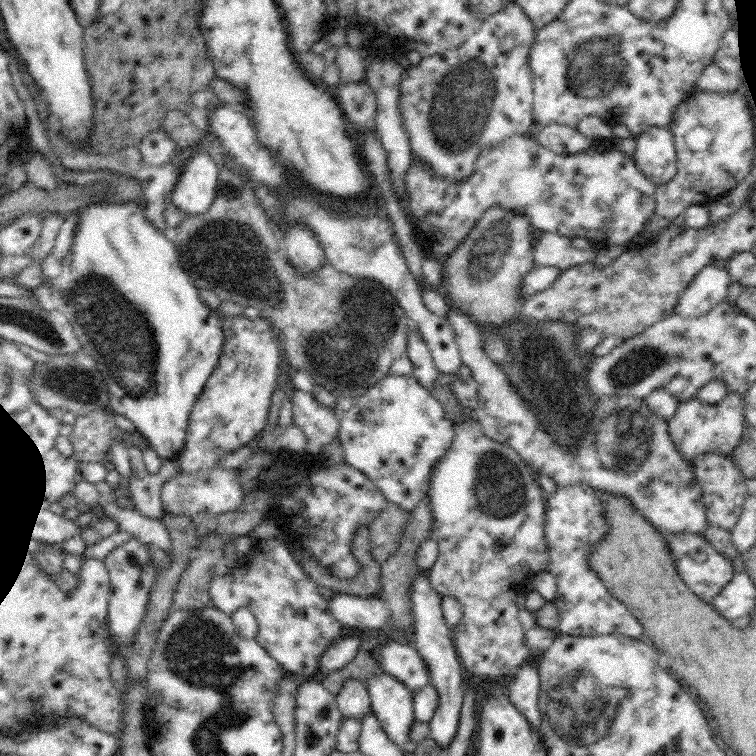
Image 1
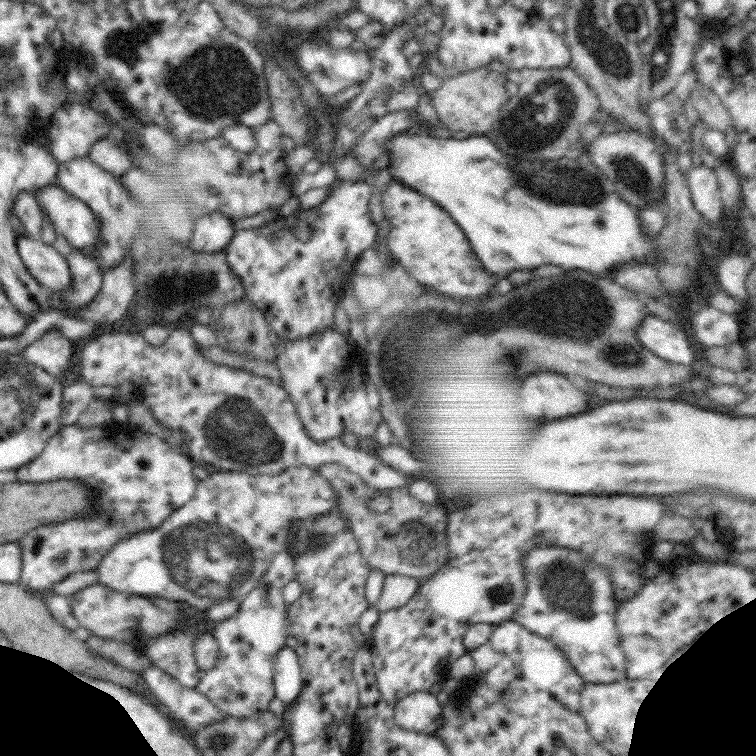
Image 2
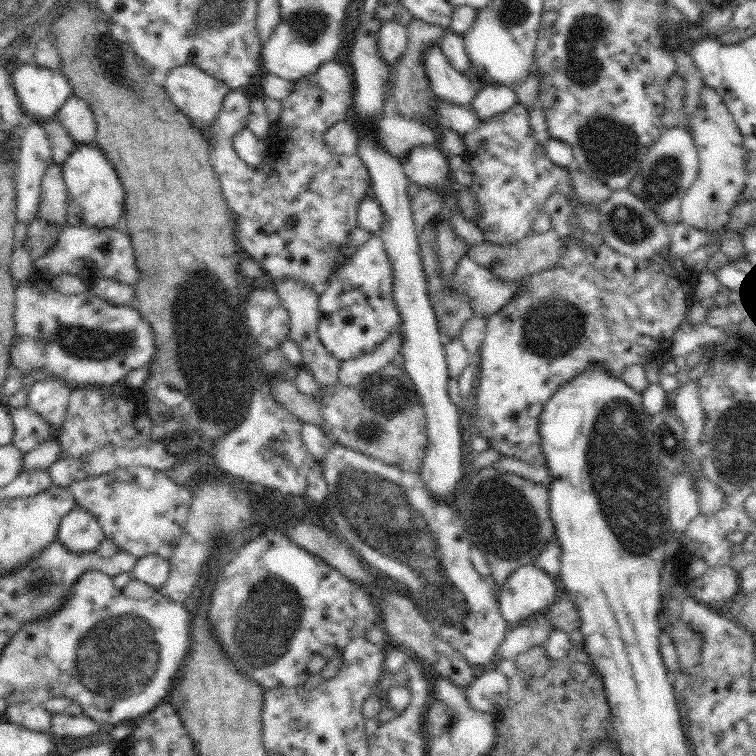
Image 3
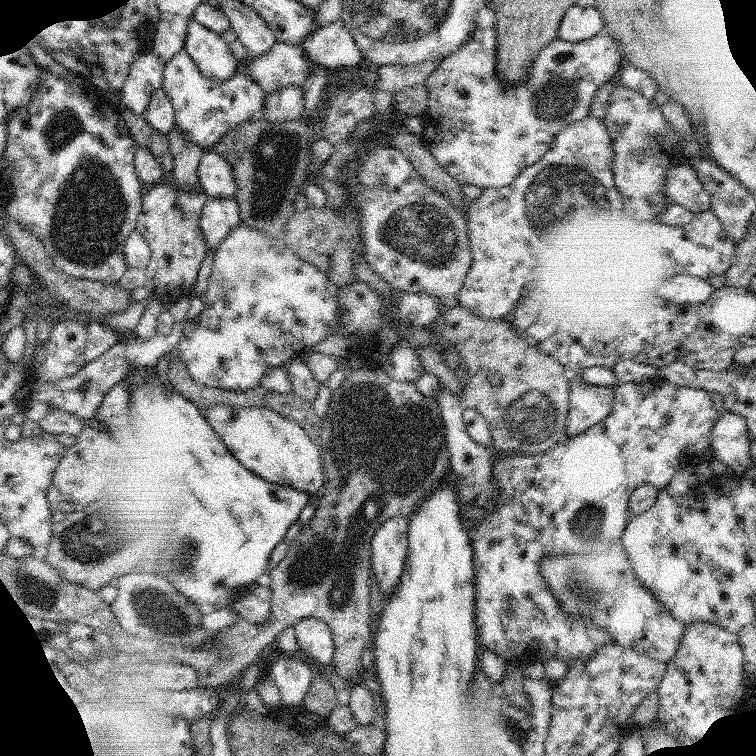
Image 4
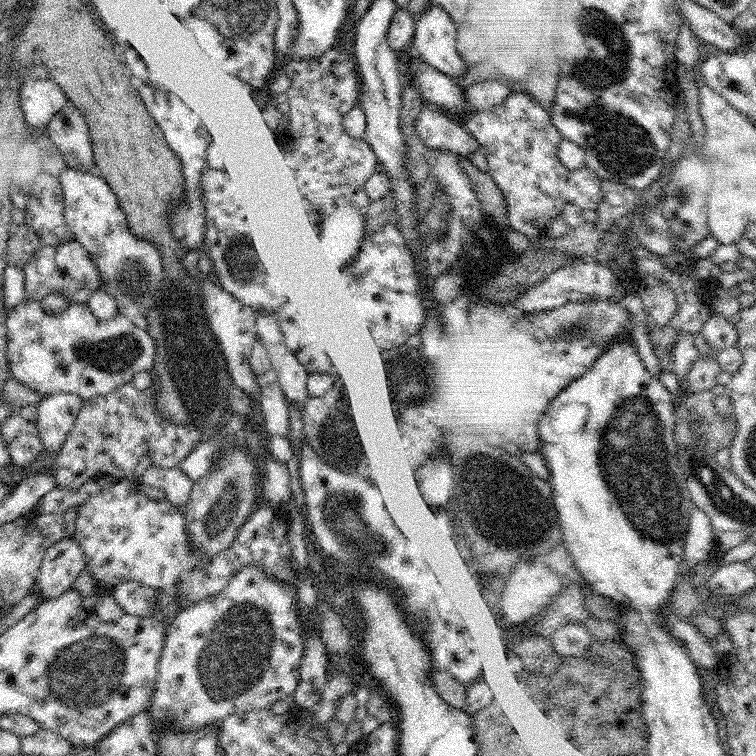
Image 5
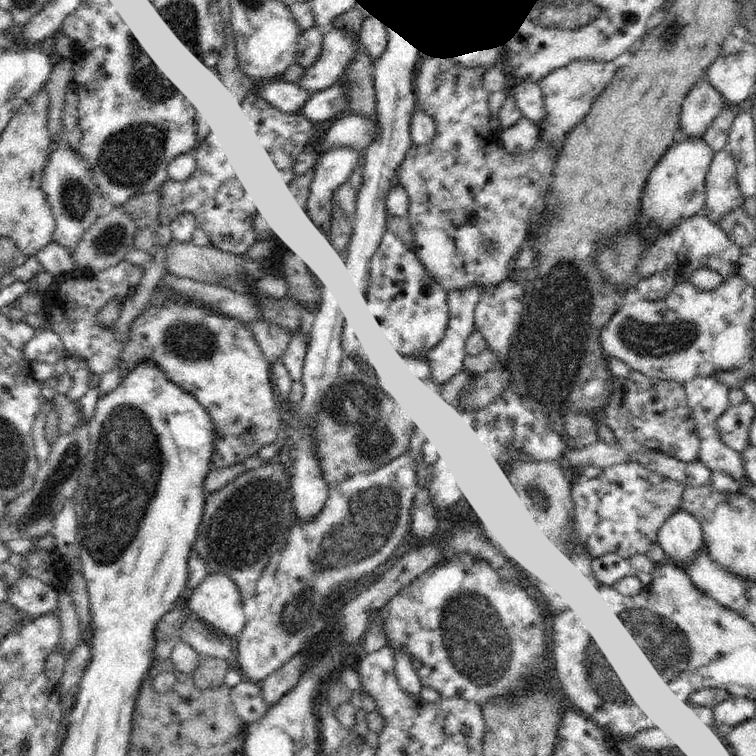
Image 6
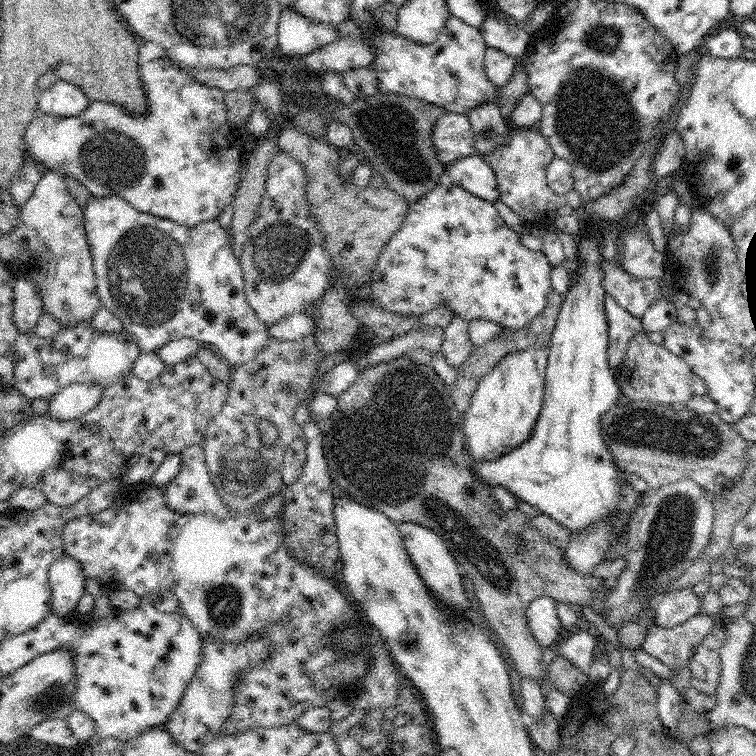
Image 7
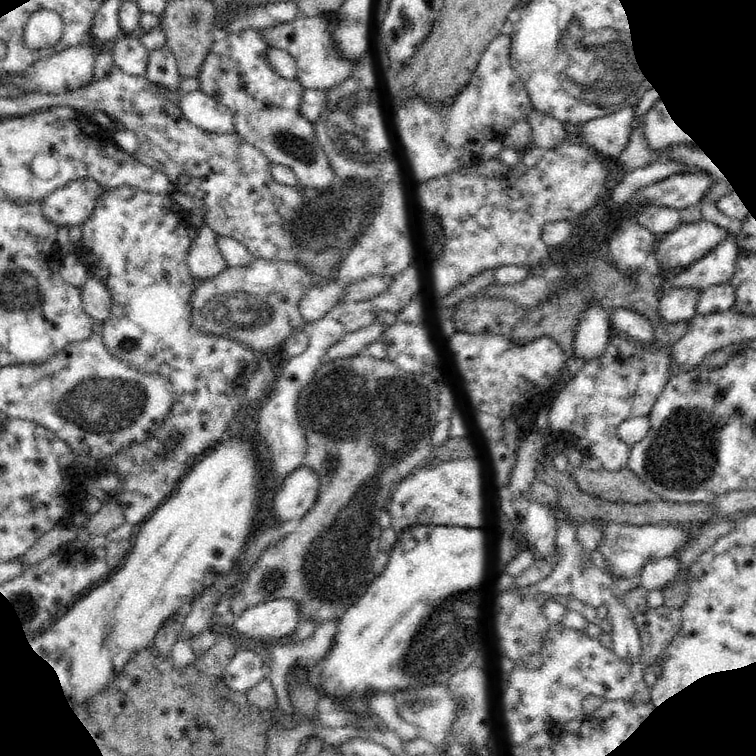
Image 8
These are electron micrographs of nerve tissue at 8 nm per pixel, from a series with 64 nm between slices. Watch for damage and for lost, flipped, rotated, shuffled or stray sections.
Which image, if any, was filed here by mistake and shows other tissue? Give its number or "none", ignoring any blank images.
none

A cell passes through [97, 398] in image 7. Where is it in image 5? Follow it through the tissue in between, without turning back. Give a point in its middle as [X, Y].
[57, 415]

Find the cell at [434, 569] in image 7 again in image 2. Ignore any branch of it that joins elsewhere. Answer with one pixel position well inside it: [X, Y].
[547, 396]

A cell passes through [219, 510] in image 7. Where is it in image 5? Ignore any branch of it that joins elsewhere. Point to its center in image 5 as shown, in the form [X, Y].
[178, 488]

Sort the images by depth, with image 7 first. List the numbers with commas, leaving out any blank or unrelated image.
7, 4, 2, 8, 1, 5, 6, 3

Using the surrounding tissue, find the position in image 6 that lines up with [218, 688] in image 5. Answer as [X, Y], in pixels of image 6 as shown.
[493, 677]

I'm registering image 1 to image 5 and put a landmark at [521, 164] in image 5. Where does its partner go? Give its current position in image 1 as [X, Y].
[289, 604]

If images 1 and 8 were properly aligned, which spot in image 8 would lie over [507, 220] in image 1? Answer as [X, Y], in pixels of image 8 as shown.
[194, 309]

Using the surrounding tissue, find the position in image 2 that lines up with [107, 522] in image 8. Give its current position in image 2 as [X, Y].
[675, 521]

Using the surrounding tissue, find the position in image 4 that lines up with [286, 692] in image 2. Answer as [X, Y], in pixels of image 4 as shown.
[705, 291]

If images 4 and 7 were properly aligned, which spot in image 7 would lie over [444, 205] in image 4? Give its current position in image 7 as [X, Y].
[250, 231]

